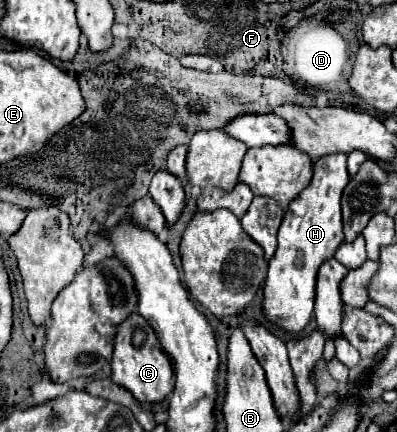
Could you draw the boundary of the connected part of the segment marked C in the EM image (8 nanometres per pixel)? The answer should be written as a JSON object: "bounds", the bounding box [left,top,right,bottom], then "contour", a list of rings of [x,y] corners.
{"bounds":[111,312,175,404],"contour":[[[137,312],[119,326],[119,332],[115,336],[111,370],[113,370],[113,374],[111,374],[113,382],[127,388],[141,404],[161,404],[163,400],[169,398],[169,394],[173,392],[173,386],[175,386],[175,382],[173,382],[175,376],[173,376],[169,358],[161,350],[153,328]]]}

